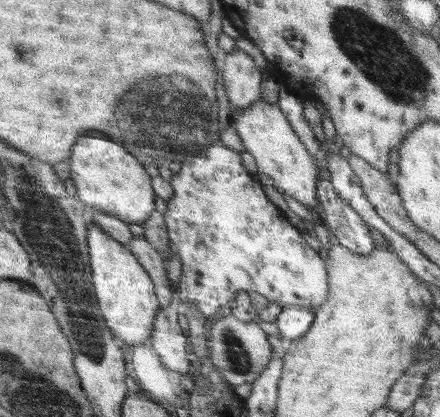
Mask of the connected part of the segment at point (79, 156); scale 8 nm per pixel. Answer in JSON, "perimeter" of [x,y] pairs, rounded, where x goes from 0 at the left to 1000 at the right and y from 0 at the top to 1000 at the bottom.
{"perimeter":[[[243,329],[180,333],[159,365],[159,427],[173,465],[202,501],[243,511],[293,535],[325,537],[355,506],[352,458],[339,415],[284,353]]]}

